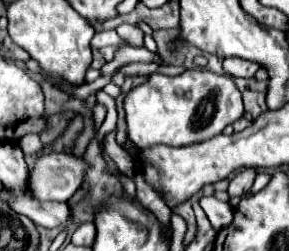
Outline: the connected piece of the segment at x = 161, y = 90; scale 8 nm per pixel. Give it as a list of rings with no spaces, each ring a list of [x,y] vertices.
[[[187,69],[177,77],[153,73],[125,97],[127,133],[135,147],[147,149],[153,145],[193,145],[207,141],[243,115],[243,97],[229,75],[219,75],[209,69]]]

